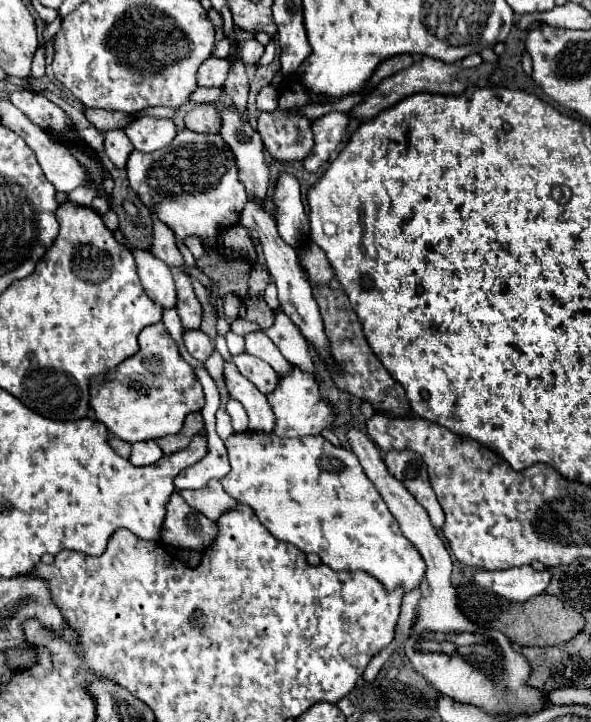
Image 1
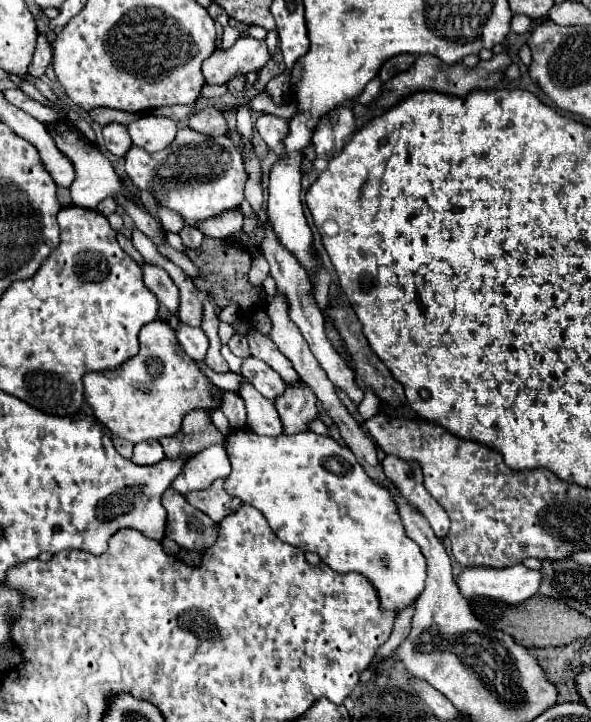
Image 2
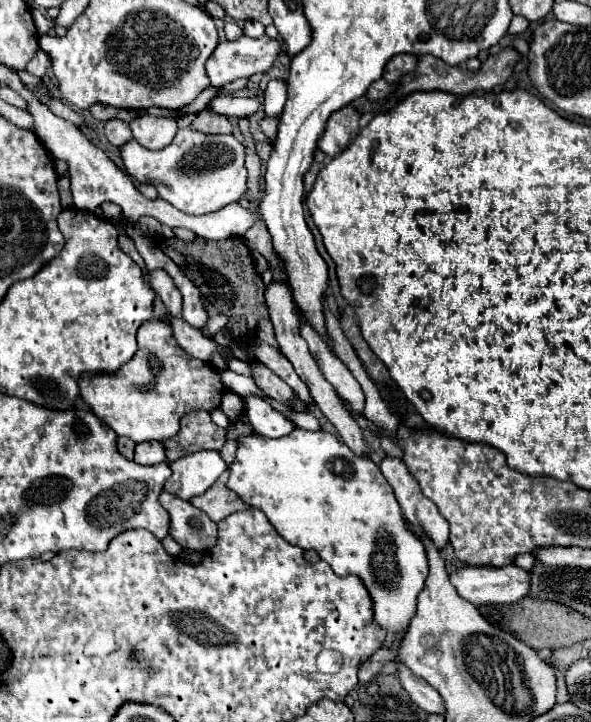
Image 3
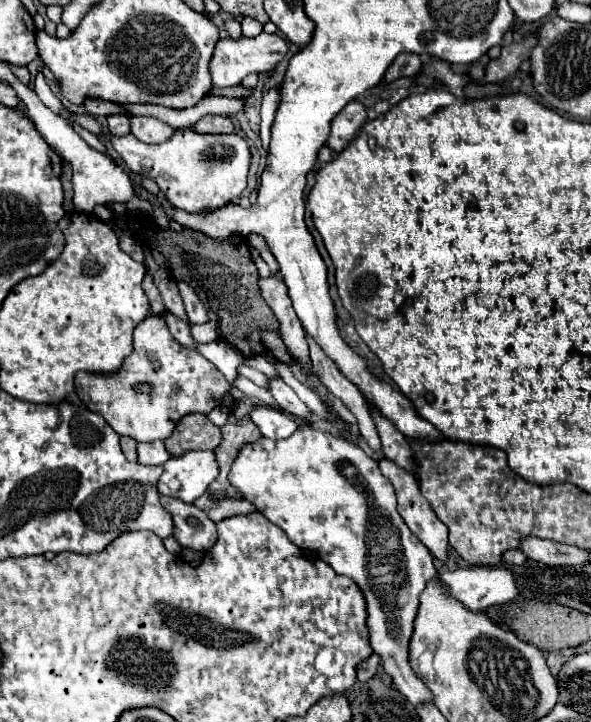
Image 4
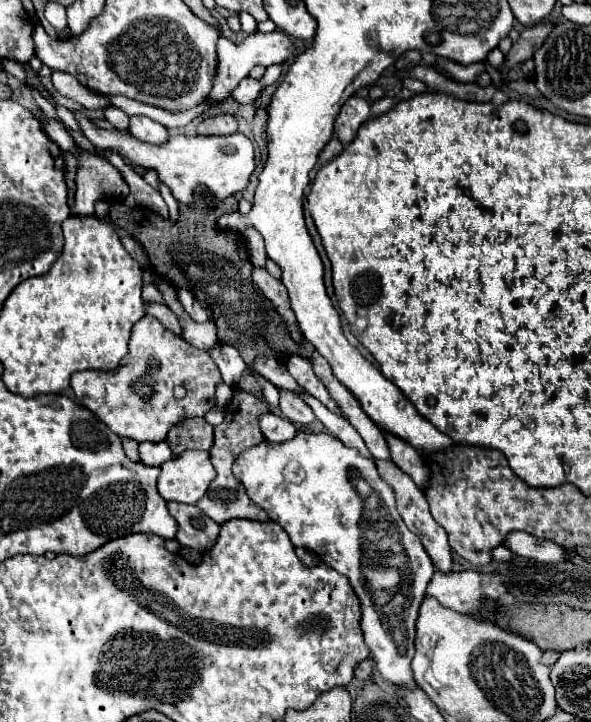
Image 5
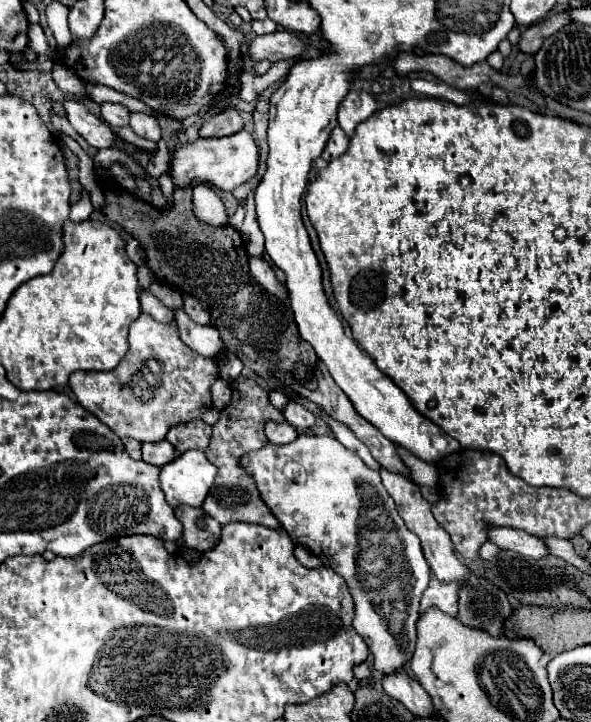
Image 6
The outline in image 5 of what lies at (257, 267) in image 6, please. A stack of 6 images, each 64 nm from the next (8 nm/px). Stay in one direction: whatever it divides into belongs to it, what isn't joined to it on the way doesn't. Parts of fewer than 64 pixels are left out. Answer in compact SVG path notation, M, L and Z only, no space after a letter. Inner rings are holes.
M254 268L254 284L264 292L264 296L274 304L276 312L284 318L286 328L290 332L290 338L294 342L302 344L304 336L302 336L302 332L298 328L298 322L296 322L296 316L294 316L294 312L290 308L290 300L288 300L286 286L278 278L270 276L266 268Z

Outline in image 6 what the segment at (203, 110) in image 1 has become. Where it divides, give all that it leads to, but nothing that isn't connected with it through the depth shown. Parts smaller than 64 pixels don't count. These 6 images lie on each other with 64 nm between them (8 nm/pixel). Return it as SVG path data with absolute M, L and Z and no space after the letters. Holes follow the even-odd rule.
M228 108L212 118L208 118L202 126L200 126L200 136L202 138L220 138L220 136L230 136L240 132L244 126L240 114L236 108Z

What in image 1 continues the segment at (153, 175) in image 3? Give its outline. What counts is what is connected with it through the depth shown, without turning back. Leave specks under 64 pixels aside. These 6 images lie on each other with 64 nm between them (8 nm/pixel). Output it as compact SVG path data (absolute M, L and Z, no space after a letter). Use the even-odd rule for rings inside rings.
M180 130L178 136L166 148L160 148L152 154L132 152L128 160L128 182L130 188L138 194L140 202L164 222L178 240L196 236L202 244L212 244L222 230L228 230L238 224L240 212L246 204L246 192L238 182L238 168L234 164L234 154L226 148L226 142L218 134L198 134L192 130Z

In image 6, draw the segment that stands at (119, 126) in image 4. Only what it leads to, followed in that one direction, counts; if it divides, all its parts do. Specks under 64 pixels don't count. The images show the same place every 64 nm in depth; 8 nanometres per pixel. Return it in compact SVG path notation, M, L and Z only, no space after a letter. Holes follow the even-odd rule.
M102 104L102 118L112 126L128 126L128 116L130 112L122 104Z

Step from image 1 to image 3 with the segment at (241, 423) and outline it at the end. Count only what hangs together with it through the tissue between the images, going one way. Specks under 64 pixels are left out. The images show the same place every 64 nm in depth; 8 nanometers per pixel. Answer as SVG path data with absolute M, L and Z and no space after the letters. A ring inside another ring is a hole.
M224 392L220 410L228 416L230 422L236 422L242 416L242 412L244 412L244 400L238 394L234 394L234 392Z

